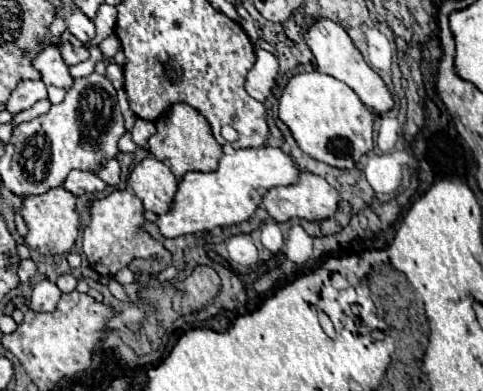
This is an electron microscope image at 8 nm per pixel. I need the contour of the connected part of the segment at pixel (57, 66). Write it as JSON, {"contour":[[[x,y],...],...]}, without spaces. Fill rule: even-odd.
{"contour":[[[63,32],[59,38],[59,44],[53,44],[53,46],[47,46],[35,60],[33,60],[33,66],[43,74],[43,82],[47,86],[57,86],[57,88],[71,88],[73,84],[73,76],[69,74],[69,66],[65,64],[65,60],[61,58],[61,44],[65,42],[65,38],[69,38],[71,34],[69,32]]]}

